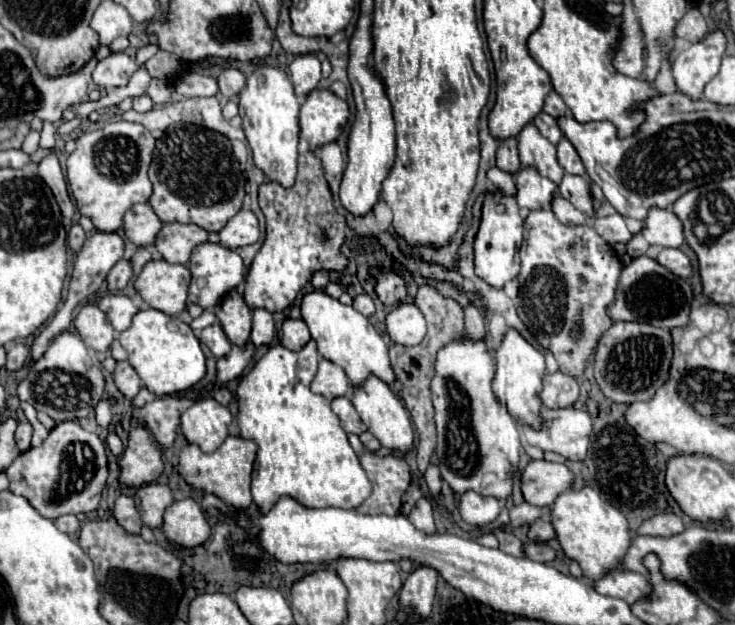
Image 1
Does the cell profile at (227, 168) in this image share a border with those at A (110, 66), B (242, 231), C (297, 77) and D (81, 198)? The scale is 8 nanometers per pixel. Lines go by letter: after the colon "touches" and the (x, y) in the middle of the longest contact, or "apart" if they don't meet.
A: apart
B: touches (229, 219)
C: apart
D: touches (148, 174)

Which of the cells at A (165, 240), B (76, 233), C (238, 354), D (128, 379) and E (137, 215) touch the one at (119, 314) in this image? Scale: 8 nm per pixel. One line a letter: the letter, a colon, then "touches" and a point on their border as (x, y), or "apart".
A: apart
B: apart
C: apart
D: apart
E: apart

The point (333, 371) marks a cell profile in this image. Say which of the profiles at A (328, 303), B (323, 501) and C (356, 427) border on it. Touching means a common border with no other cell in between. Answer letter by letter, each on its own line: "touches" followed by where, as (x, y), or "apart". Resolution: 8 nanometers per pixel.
A: touches (340, 367)
B: touches (311, 383)
C: touches (339, 397)

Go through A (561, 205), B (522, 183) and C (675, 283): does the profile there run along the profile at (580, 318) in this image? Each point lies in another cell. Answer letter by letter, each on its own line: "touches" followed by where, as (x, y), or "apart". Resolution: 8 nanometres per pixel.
A: touches (566, 224)
B: touches (539, 209)
C: touches (614, 297)

